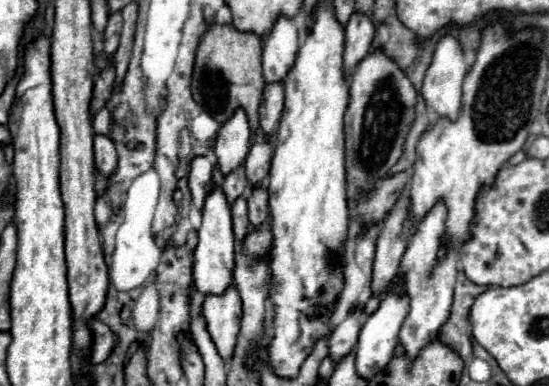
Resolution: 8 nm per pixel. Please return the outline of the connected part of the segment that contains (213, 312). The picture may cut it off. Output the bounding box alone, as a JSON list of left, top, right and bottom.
[202,286,242,360]

